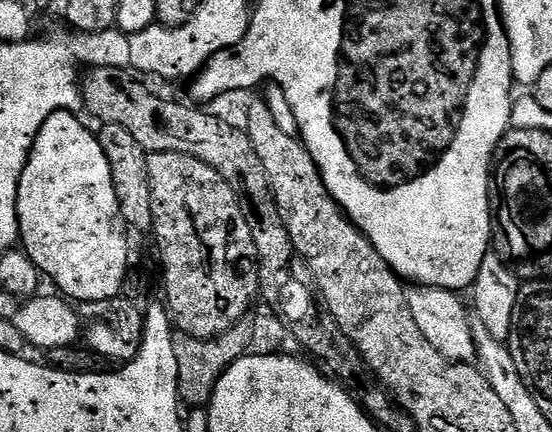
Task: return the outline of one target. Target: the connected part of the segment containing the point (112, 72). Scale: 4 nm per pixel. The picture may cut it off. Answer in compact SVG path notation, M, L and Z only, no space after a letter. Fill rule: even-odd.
M100 67L93 73L96 74L82 85L83 104L85 106L88 104L89 111L94 116L101 117L101 122L126 127L126 131L130 131L130 135L134 135L134 139L138 139L138 143L143 147L145 153L181 153L214 167L214 171L218 171L218 175L222 175L222 179L231 183L237 194L251 208L258 211L262 211L262 205L276 201L274 195L268 195L270 191L262 189L262 185L272 185L270 175L266 175L266 167L262 167L262 159L258 159L258 151L254 151L254 143L250 143L247 132L241 126L239 129L238 126L231 125L230 122L223 121L222 118L215 117L212 113L203 113L200 109L191 109L188 105L179 105L176 101L167 101L166 98L159 97L158 94L152 93L150 86L140 82L143 80L131 68L106 69Z

